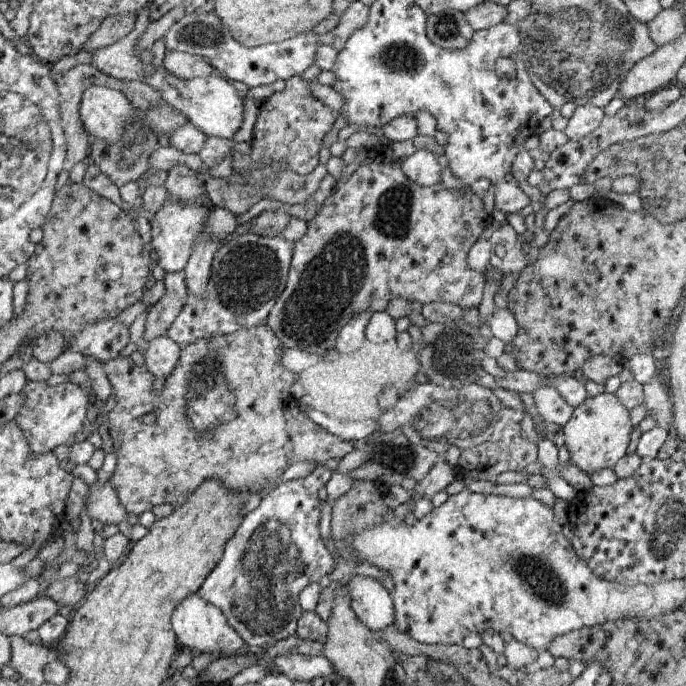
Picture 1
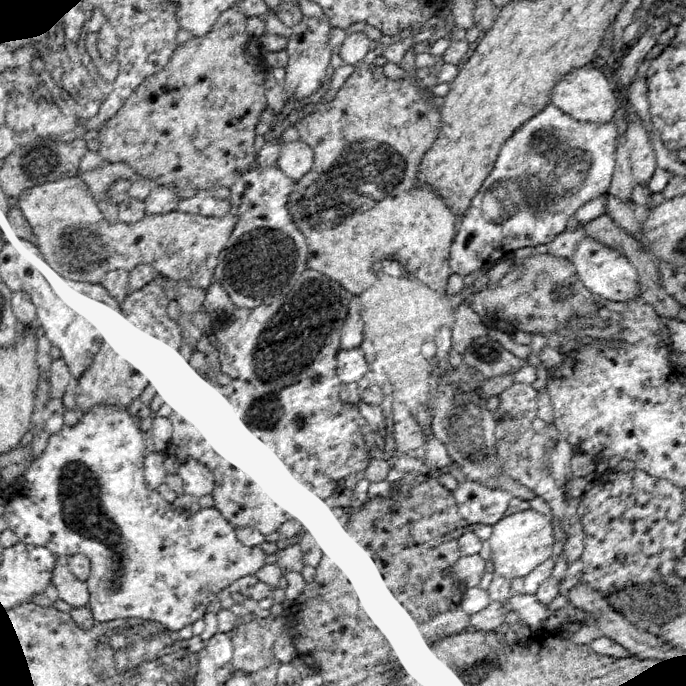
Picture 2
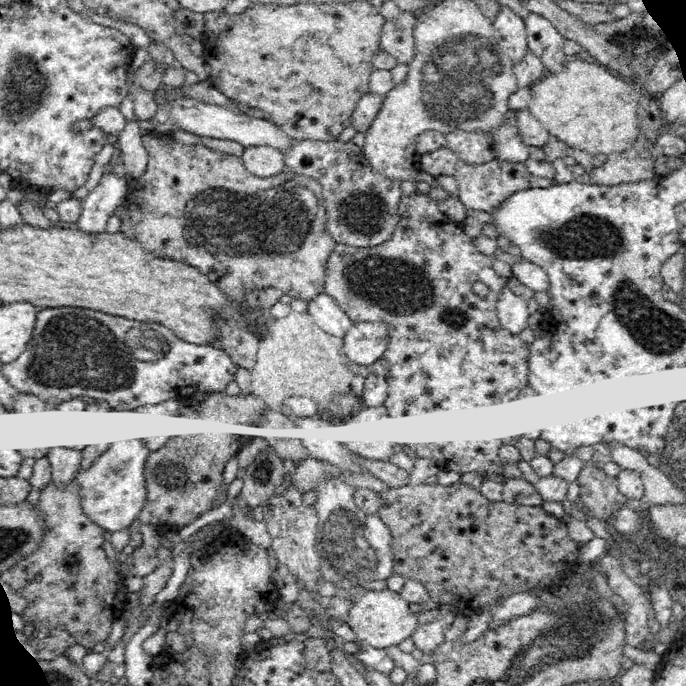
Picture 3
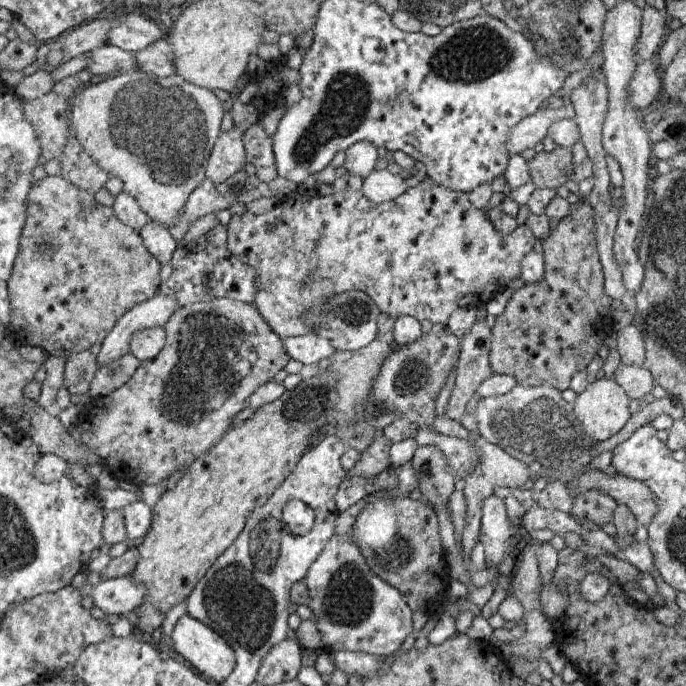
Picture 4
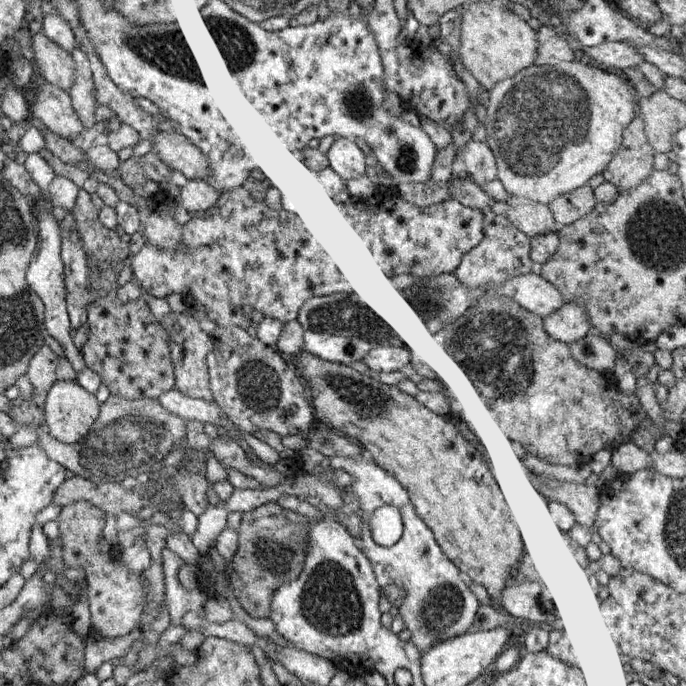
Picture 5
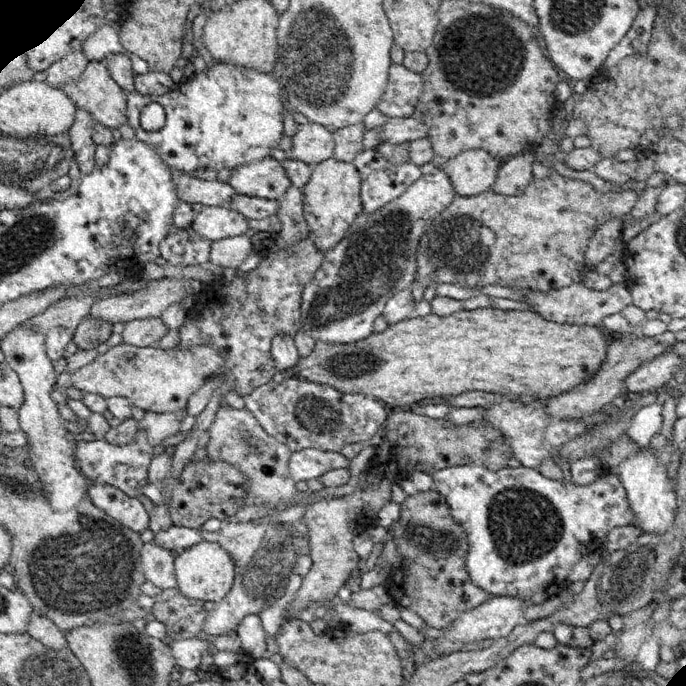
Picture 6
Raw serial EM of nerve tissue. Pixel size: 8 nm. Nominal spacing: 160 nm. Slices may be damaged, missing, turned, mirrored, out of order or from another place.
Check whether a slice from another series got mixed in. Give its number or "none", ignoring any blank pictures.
none

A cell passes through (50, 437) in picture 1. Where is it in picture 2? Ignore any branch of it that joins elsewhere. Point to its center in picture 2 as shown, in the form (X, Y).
(310, 52)

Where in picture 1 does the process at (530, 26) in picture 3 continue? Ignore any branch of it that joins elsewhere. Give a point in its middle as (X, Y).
(202, 35)

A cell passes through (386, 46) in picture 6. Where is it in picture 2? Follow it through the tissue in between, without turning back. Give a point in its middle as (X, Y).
(74, 240)

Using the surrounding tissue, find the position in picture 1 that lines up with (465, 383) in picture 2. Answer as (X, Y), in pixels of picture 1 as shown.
(429, 428)

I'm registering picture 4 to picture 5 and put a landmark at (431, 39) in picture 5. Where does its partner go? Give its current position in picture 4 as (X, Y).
(264, 45)

